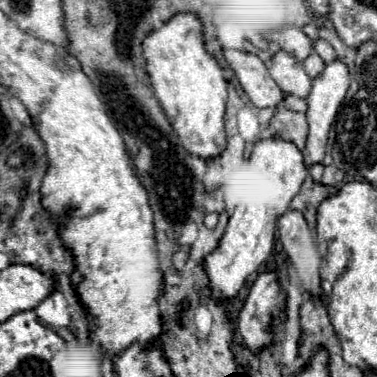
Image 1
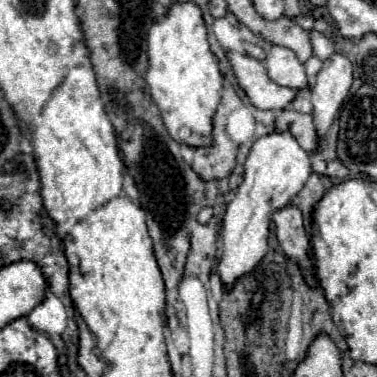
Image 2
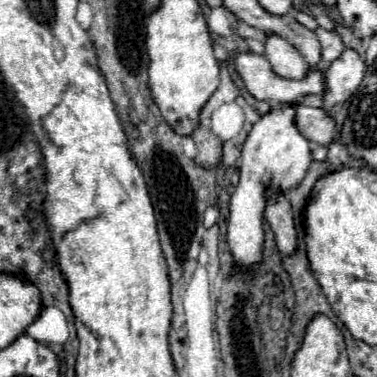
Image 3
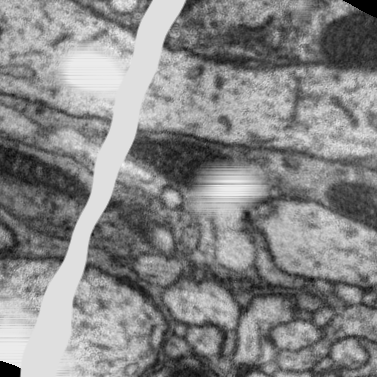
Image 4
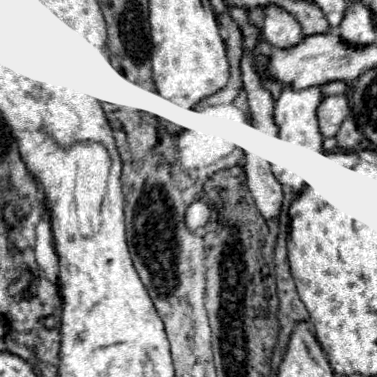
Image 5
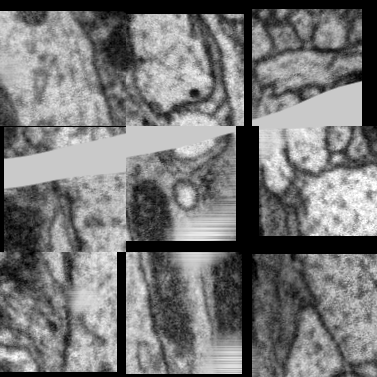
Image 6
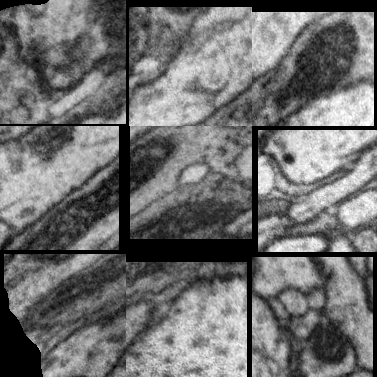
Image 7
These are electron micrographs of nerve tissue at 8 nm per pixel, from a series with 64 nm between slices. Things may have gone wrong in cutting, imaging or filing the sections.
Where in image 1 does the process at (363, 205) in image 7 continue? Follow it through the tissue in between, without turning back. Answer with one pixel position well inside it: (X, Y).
(290, 76)

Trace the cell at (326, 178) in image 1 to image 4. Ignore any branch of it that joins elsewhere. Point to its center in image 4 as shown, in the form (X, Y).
(176, 348)

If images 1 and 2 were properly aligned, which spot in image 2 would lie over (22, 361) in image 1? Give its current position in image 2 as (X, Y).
(16, 369)

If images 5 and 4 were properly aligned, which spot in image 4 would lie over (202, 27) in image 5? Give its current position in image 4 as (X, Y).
(344, 270)

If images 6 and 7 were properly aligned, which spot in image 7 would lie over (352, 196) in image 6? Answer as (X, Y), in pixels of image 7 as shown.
(242, 345)

